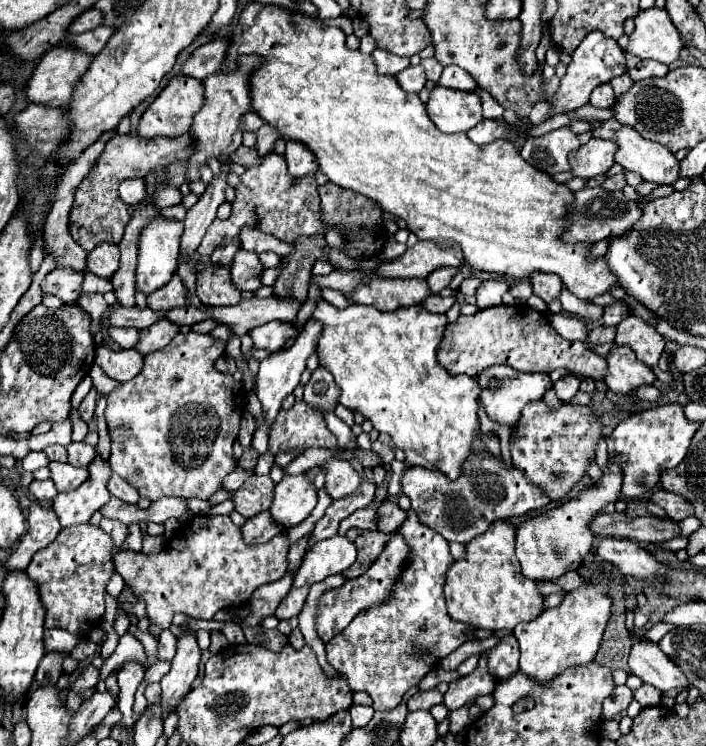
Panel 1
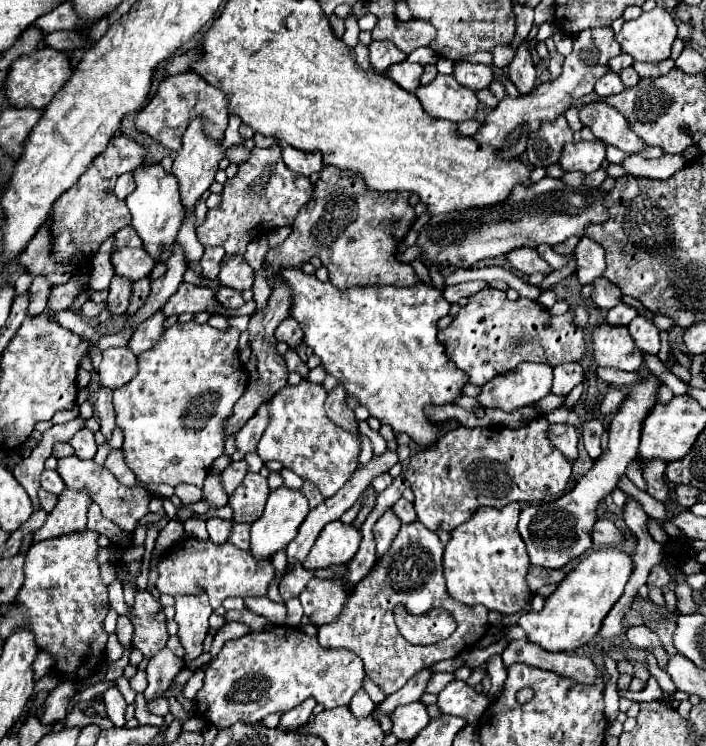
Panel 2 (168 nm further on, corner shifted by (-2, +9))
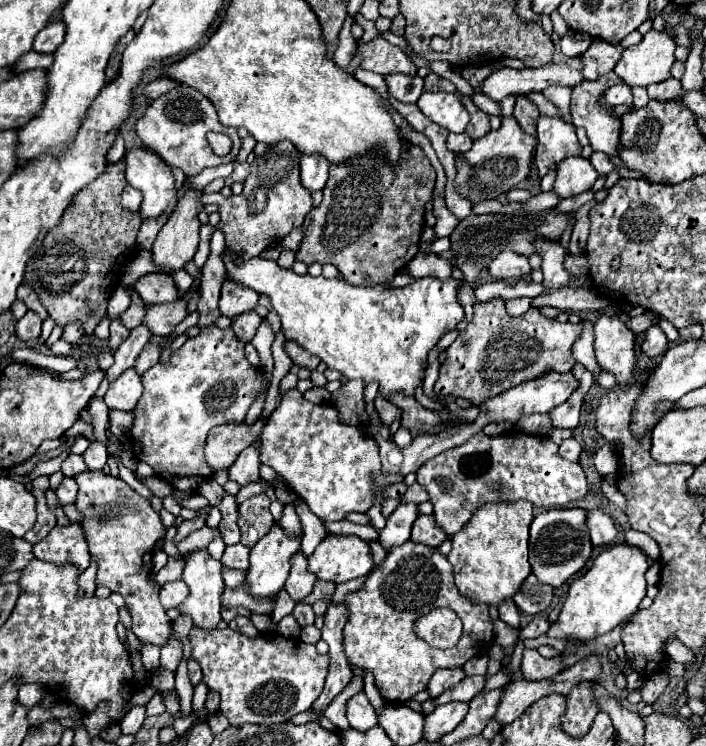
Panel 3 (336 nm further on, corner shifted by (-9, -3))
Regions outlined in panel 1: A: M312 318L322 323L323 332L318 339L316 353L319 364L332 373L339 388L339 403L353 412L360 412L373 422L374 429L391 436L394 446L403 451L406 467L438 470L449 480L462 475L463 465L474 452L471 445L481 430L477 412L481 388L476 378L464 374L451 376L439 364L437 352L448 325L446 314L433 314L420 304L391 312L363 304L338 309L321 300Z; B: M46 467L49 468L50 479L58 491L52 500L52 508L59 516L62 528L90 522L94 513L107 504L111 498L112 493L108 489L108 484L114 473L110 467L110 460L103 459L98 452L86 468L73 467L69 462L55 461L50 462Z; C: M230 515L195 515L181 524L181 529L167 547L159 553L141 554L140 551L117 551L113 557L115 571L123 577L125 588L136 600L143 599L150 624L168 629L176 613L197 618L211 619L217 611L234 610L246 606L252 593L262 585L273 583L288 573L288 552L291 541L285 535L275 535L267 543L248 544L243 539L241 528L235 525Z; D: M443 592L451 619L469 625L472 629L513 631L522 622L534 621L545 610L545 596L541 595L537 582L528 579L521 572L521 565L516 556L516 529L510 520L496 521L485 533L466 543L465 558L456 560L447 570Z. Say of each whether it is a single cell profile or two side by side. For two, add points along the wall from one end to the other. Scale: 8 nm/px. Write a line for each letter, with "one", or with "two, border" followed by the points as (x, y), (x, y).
A: one
B: two, border (86, 467), (87, 477), (83, 482), (71, 490), (58, 492)
C: one
D: one

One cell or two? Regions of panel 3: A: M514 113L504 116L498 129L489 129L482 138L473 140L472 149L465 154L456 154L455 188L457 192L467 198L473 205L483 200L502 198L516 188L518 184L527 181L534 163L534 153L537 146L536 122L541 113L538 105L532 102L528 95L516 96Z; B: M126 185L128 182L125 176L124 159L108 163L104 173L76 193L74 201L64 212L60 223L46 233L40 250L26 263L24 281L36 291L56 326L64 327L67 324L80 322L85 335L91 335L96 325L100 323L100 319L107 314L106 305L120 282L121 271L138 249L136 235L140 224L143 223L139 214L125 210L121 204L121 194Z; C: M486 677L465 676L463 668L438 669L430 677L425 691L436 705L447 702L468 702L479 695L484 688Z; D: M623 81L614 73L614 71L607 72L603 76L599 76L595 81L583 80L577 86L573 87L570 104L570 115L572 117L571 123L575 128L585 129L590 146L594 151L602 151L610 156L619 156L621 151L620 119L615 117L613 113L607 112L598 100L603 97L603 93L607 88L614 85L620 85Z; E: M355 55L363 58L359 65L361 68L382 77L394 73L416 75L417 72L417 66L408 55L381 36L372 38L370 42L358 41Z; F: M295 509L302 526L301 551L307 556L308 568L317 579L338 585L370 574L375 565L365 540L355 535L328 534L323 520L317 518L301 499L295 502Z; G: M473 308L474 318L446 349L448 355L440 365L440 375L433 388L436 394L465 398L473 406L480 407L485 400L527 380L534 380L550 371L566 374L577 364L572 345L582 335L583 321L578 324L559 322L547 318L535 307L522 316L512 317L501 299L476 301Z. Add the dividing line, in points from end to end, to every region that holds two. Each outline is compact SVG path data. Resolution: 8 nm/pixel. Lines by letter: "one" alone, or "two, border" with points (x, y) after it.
A: two, border (513, 115), (517, 123), (527, 133), (536, 137)
B: one
C: two, border (465, 677), (449, 687), (433, 699)
D: one
E: one
F: two, border (328, 534), (317, 546), (309, 557)
G: one

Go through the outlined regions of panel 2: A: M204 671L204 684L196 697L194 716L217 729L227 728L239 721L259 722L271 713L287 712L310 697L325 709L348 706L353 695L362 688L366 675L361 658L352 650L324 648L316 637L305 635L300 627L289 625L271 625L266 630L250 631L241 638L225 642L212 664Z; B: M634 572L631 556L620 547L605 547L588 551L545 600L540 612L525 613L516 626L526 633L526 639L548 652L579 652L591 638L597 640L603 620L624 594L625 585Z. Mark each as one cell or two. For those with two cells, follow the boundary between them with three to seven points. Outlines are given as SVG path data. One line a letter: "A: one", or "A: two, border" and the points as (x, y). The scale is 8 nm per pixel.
A: one
B: one

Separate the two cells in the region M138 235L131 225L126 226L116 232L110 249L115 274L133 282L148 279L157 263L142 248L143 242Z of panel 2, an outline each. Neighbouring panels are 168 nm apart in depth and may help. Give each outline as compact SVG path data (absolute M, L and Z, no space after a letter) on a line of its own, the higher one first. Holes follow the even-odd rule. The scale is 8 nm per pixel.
M131 225L118 230L114 235L114 243L111 245L110 253L113 254L120 248L140 248L142 247L142 240L139 238L137 232Z
M142 247L120 248L110 257L115 274L133 282L148 279L157 263Z

